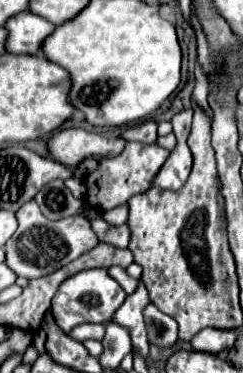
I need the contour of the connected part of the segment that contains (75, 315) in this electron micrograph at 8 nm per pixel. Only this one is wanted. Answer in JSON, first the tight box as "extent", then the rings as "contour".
{"extent":[51,268,125,334],"contour":[[[93,268],[93,270],[83,270],[71,278],[67,278],[51,304],[51,312],[53,318],[57,322],[57,326],[69,334],[73,326],[83,324],[83,322],[95,322],[95,324],[105,324],[111,320],[111,316],[115,314],[115,310],[125,302],[125,290],[109,276],[109,272],[105,268]]]}

